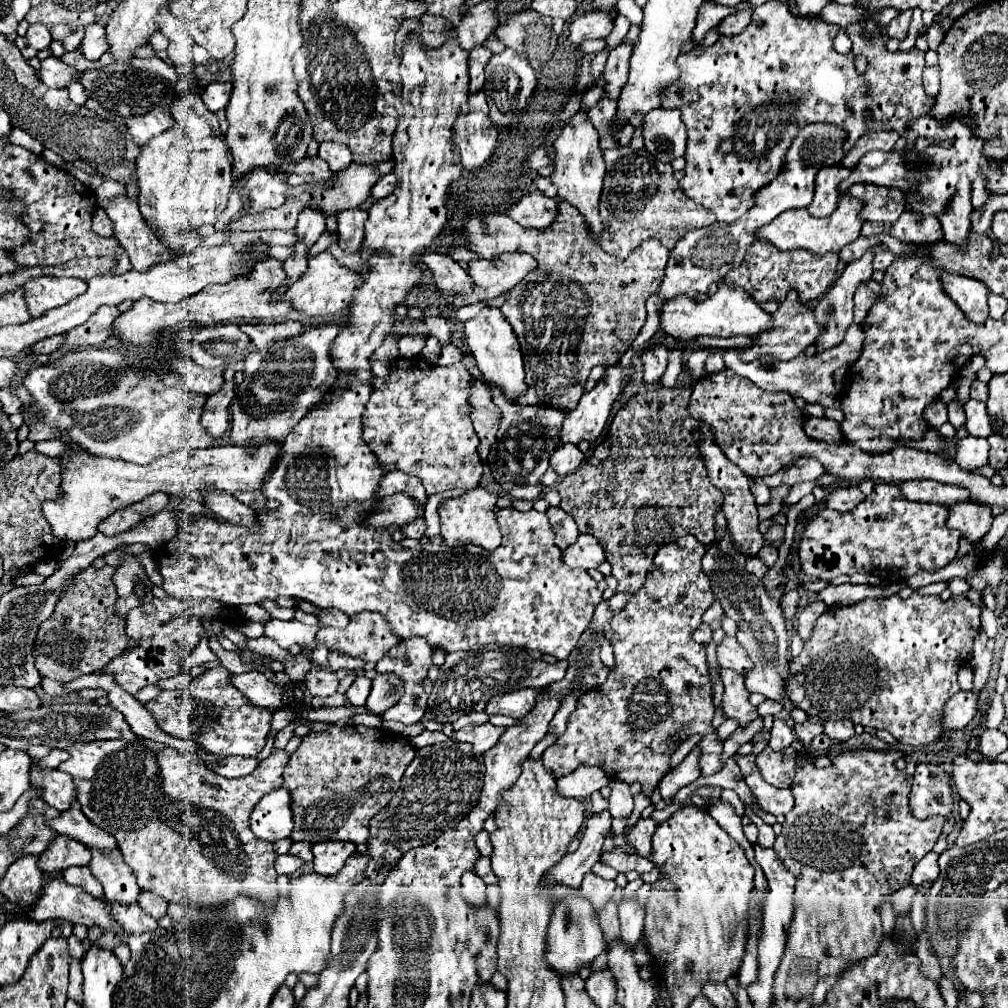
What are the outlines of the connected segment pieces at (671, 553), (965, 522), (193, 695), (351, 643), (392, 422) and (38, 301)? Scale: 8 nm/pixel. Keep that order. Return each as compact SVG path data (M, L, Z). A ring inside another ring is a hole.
M686 535L676 543L660 547L656 553L652 567L648 571L648 579L644 587L630 597L626 609L612 617L612 649L616 667L612 669L608 681L600 685L596 691L588 691L578 699L576 709L568 717L566 731L558 737L558 741L548 747L542 755L546 767L554 771L556 777L572 773L578 765L598 765L606 769L606 773L614 779L622 779L626 783L640 781L642 791L652 795L656 783L668 771L670 755L674 747L668 747L666 739L674 731L688 727L688 735L702 733L704 739L698 743L702 747L700 755L700 771L702 775L714 775L722 769L718 755L722 753L722 743L716 739L716 731L712 729L714 717L714 703L712 703L712 685L706 665L706 651L704 645L692 641L692 631L702 623L704 611L712 605L714 593L710 589L708 577L704 577L700 559L704 557L706 547L696 541L696 537Z
M966 501L966 503L952 505L948 509L950 509L950 517L946 525L950 529L960 531L960 535L972 543L978 543L992 527L992 513L988 505Z
M222 666L207 669L182 691L160 691L160 695L144 707L168 735L194 739L200 747L220 757L256 757L264 749L274 709L246 701L246 697L232 685L230 675L232 673Z
M372 611L354 615L344 629L322 627L316 641L324 641L330 651L340 651L372 663L380 661L384 653L398 643L396 633L392 633L392 627L386 625L384 617Z
M420 357L398 359L396 363L390 365L388 377L372 377L372 397L362 417L364 423L362 437L372 449L372 453L376 453L386 473L398 469L416 475L422 481L428 495L448 489L472 489L480 483L482 463L476 453L478 437L470 421L470 405L468 405L472 381L474 377L462 363L440 367Z
M36 277L24 285L24 297L32 317L42 317L48 309L60 307L86 289L82 279L56 279L56 277Z

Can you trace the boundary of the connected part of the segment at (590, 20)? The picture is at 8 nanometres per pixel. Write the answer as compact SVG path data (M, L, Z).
M586 13L584 17L576 17L568 25L568 41L574 45L580 45L586 39L598 39L598 37L608 37L608 33L614 27L614 19L608 17L608 13Z

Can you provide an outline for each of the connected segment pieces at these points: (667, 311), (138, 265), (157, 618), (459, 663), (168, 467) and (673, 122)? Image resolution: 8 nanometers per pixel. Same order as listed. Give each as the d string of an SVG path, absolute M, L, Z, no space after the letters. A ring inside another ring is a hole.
M720 283L716 293L706 295L702 301L694 301L690 297L672 297L672 301L664 303L660 311L660 331L680 339L690 341L702 335L710 337L732 337L732 335L758 335L772 323L772 315L764 313L760 305L740 287L730 287Z
M120 197L106 205L104 211L112 219L116 239L126 249L134 271L144 271L156 263L172 259L170 249L144 221L136 201L132 201L130 197Z
M176 597L152 599L150 603L132 609L126 617L126 633L132 641L136 641L136 647L132 647L126 653L122 653L120 657L112 659L110 665L106 667L108 673L116 673L116 685L120 685L124 691L128 691L132 695L146 685L154 685L160 679L178 675L182 671L184 651L190 647L196 647L200 641L200 631L202 631L200 615L208 613L208 615L216 617L224 611L226 617L230 617L230 613L226 609L228 607L224 607L222 603L212 601L212 599L202 599L202 601L194 603L194 601L180 601ZM176 645L180 647L178 651L176 651Z
M484 645L470 649L468 653L448 653L430 693L432 697L438 697L438 723L456 721L468 711L484 711L490 697L500 693L516 689L542 689L552 681L560 681L566 669L568 661L556 661L550 665L542 659L534 659L528 651L512 649L510 645Z
M64 431L58 435L58 439L66 447L64 455L58 459L62 467L60 495L54 501L44 501L42 511L50 523L52 535L56 535L60 541L90 539L96 533L98 523L108 515L142 501L156 491L166 495L186 495L206 489L216 489L228 495L240 491L258 491L262 481L280 459L280 445L258 445L256 453L248 453L248 449L238 445L218 445L196 451L176 451L156 459L150 465L138 465L124 459L92 457Z
M652 109L642 119L644 147L656 159L668 163L686 151L686 127L678 109Z

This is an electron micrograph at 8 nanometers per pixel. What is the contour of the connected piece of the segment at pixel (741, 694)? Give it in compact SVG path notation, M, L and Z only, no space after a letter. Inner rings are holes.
M720 669L720 679L724 683L724 701L722 711L724 719L736 719L740 727L746 727L750 721L758 717L756 707L748 701L748 689L744 687L744 675L732 669Z

